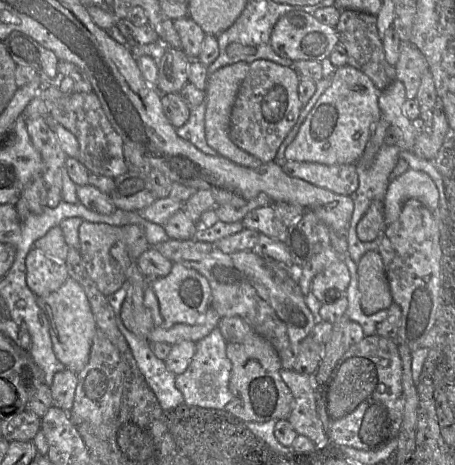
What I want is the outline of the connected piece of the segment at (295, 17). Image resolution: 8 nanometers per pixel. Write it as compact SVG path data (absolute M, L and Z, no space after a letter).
M291 11L281 16L275 24L270 45L280 57L292 61L319 61L329 57L339 43L335 27L319 22L313 15L303 11Z

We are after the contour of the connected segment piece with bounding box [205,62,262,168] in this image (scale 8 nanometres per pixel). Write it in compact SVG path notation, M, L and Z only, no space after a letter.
M238 62L224 66L208 77L207 89L207 108L205 111L205 136L207 144L214 149L219 156L229 161L247 168L257 168L262 162L238 148L230 139L229 122L231 112L238 94L239 88L249 72L250 64Z

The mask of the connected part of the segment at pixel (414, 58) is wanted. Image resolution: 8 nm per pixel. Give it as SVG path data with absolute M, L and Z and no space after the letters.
M401 42L395 68L396 79L404 85L407 99L414 100L422 76L429 70L427 60L411 42Z

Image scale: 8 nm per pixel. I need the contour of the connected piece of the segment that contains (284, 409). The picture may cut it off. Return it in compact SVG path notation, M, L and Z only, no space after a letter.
M254 333L242 343L227 343L226 355L232 364L229 381L232 399L224 410L244 422L287 420L294 407L294 398L281 377L281 359L271 343Z

